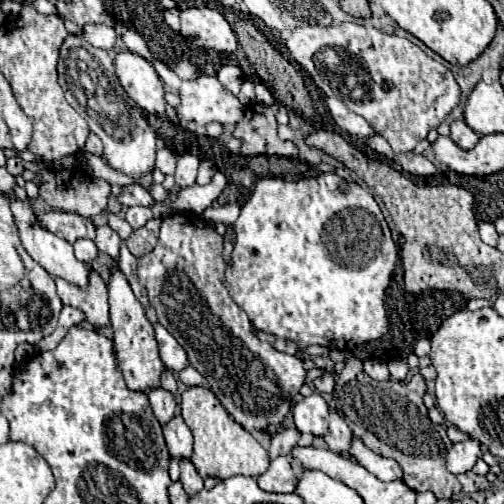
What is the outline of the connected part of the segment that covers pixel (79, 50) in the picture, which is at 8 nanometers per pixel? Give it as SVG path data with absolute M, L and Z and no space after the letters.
M71 34L61 46L57 72L65 100L87 120L89 130L101 138L109 166L133 176L135 180L143 178L147 172L153 172L157 134L147 124L143 110L133 104L121 88L113 72L113 58L105 50L99 50Z

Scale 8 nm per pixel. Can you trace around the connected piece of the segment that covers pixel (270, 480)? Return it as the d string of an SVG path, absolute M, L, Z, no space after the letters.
M279 456L271 460L267 472L263 472L259 478L259 488L265 492L293 492L293 484L297 482L297 476L291 468L291 462L287 456Z

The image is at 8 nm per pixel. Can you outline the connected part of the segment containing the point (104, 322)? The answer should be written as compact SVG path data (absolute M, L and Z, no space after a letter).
M91 272L89 284L85 288L73 288L73 284L65 284L65 280L57 282L57 294L63 304L69 304L85 314L85 320L93 326L109 326L109 304L107 304L107 288L105 280Z

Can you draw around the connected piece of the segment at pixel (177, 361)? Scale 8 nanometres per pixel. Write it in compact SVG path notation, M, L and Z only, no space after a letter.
M157 324L155 326L155 336L157 336L157 342L159 342L159 354L161 354L161 360L163 364L169 368L169 370L183 370L189 366L189 360L187 360L187 352L179 346L179 342L161 326Z

